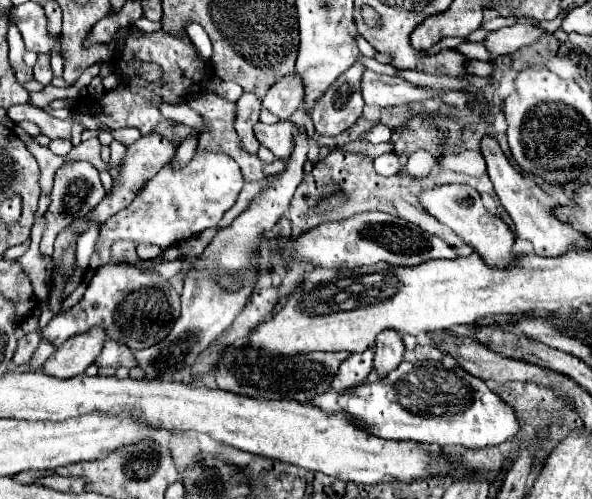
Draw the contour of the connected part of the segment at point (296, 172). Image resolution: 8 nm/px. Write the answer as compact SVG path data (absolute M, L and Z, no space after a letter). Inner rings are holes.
M295 124L293 130L293 152L289 154L289 158L285 158L285 168L279 174L267 176L267 184L261 188L261 192L249 202L247 210L241 212L227 228L219 230L215 234L215 238L209 242L209 246L203 250L203 254L199 256L199 260L193 264L193 258L185 258L183 260L183 270L189 270L189 266L193 266L187 272L185 278L185 286L181 292L181 314L173 326L173 330L169 332L169 336L147 348L137 352L137 360L139 366L147 372L147 378L161 378L167 374L173 374L175 370L183 368L183 366L191 366L195 362L195 358L223 332L231 326L231 322L235 320L237 314L241 314L241 310L247 304L247 298L255 286L257 280L257 252L265 240L265 232L269 232L279 218L285 214L285 210L289 208L289 202L293 198L293 192L297 190L297 186L303 180L303 164L307 160L307 146L309 140L305 136L305 128ZM219 276L233 276L239 278L239 288L231 290L231 288L223 288L219 286L217 278Z

